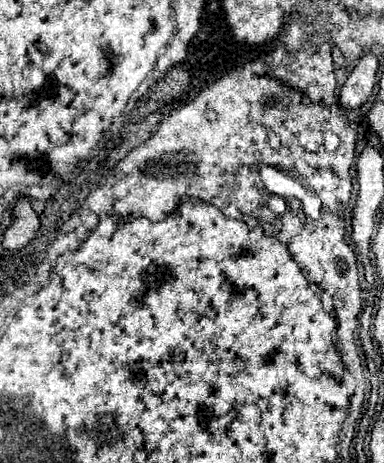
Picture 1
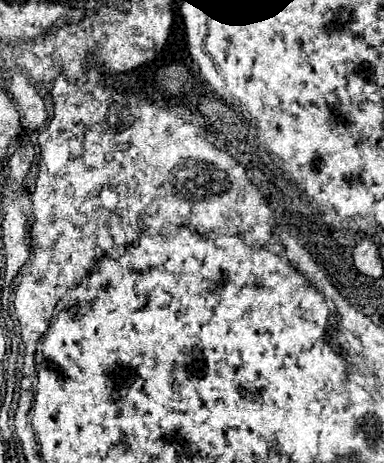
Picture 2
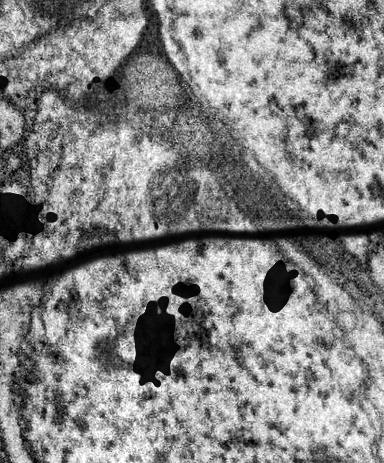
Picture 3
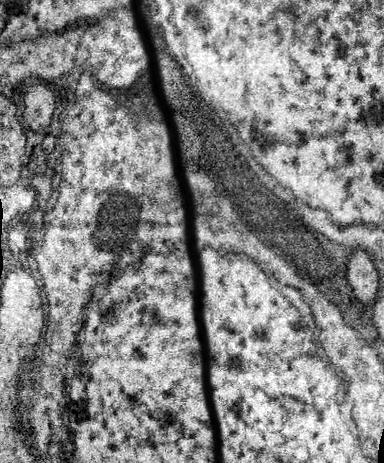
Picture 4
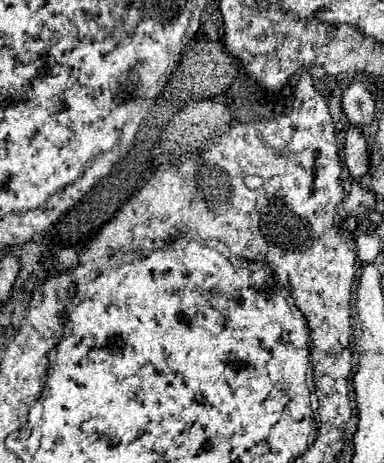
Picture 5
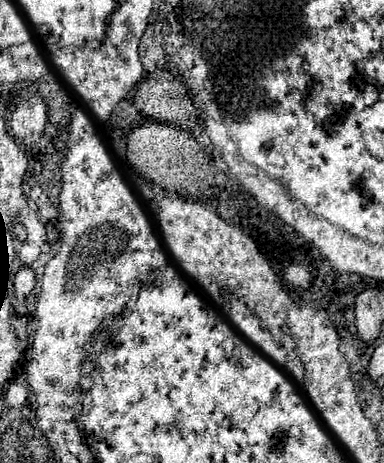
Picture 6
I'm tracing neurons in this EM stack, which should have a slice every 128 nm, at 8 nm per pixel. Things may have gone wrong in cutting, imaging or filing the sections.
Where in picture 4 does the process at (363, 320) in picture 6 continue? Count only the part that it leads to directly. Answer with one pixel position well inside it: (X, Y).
(362, 276)

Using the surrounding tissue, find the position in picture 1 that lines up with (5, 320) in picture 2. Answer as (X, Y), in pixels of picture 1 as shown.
(374, 309)

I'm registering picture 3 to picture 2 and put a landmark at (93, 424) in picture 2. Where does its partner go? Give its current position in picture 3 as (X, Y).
(79, 406)

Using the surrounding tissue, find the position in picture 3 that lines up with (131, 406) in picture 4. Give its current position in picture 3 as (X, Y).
(112, 402)

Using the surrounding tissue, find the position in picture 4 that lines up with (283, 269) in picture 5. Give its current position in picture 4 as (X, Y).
(112, 280)

